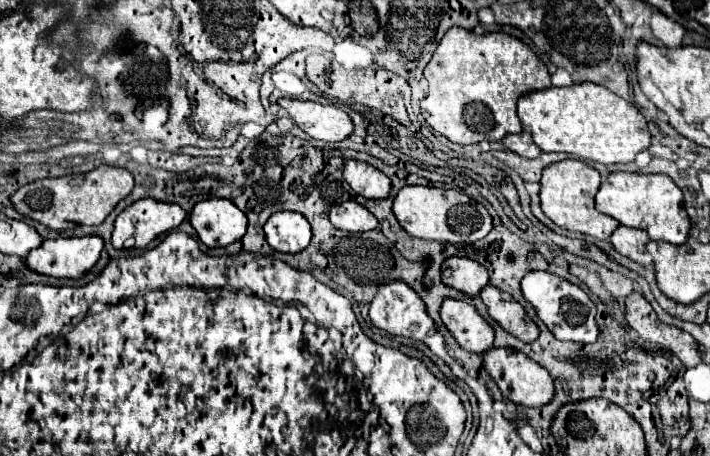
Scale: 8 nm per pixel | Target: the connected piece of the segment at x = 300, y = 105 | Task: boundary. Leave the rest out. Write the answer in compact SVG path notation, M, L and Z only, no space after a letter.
M278 99L278 105L286 109L296 125L314 139L334 143L346 139L354 131L354 123L348 113L336 105L298 99Z

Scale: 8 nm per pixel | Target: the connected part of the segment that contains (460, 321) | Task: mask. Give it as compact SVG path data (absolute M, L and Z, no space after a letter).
M446 299L440 309L442 321L448 327L448 331L454 335L458 345L466 351L484 353L494 343L494 329L488 325L484 317L478 315L478 311L464 303Z

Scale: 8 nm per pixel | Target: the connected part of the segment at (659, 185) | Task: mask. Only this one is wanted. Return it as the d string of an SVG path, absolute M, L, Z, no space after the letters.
M610 173L596 193L596 209L620 221L620 225L644 229L652 241L682 245L692 227L684 209L684 195L668 175L646 173Z

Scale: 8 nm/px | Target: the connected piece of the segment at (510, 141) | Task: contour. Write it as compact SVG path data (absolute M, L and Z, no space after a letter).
M528 131L516 133L516 135L506 135L502 141L510 151L526 157L526 159L534 159L538 157L542 151L538 149L538 145L532 141L532 135Z

